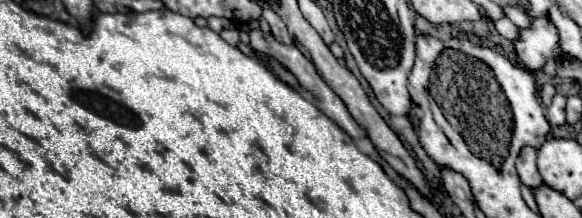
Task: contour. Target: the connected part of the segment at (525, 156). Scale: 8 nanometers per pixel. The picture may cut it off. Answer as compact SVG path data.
M525 147L517 159L517 173L519 173L519 179L525 187L529 189L537 189L543 185L543 179L537 171L537 165L535 165L535 155L537 151L531 149L531 147Z

